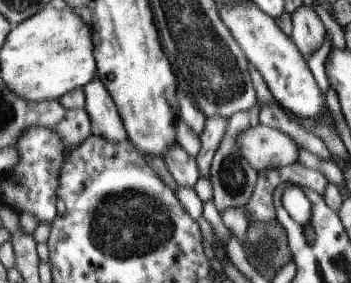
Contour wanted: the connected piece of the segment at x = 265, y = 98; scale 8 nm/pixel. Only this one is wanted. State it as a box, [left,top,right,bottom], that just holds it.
[210,66,278,213]

